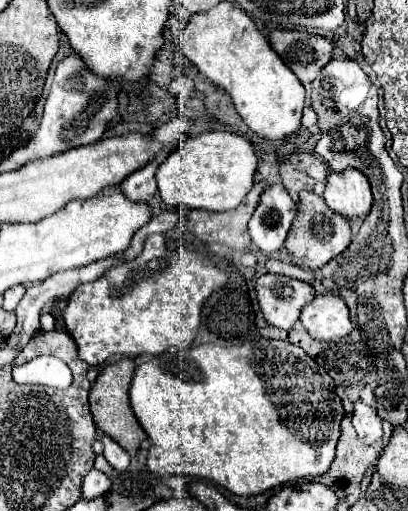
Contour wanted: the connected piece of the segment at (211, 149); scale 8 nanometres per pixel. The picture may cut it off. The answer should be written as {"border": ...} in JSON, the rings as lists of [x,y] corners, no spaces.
{"border":[[[209,131],[197,137],[189,137],[159,165],[157,187],[161,199],[169,205],[187,205],[191,209],[207,211],[231,211],[249,193],[255,169],[257,157],[249,139],[229,131]]]}

